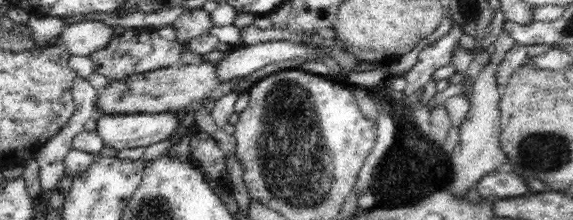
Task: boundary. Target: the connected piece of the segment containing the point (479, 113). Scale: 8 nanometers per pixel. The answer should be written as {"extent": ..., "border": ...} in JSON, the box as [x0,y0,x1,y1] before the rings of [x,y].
{"extent":[444,31,515,198],"border":[[[502,31],[493,43],[489,63],[474,77],[473,92],[469,96],[470,108],[465,120],[459,126],[460,138],[450,157],[452,164],[452,178],[444,187],[453,195],[465,198],[471,189],[475,188],[484,176],[497,169],[505,169],[509,159],[500,144],[501,121],[500,100],[501,94],[497,85],[497,70],[506,52],[515,44],[515,39],[509,33]]]}

